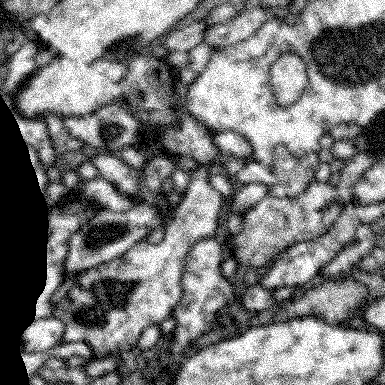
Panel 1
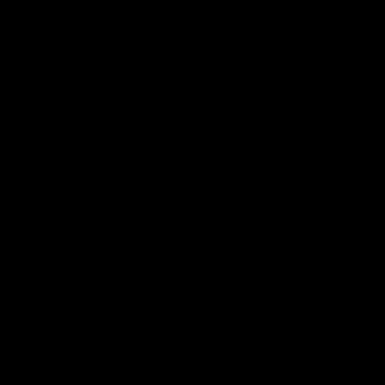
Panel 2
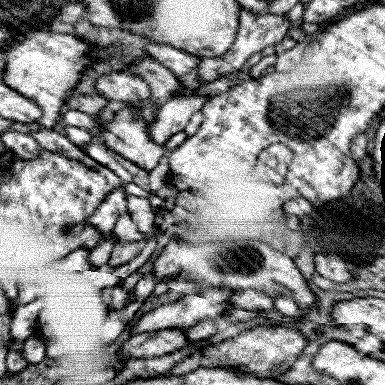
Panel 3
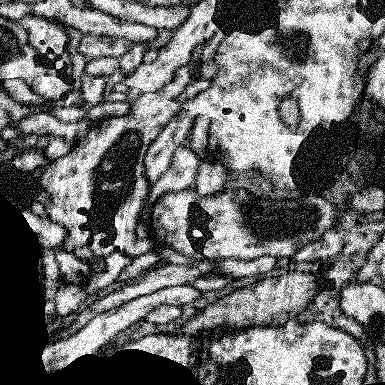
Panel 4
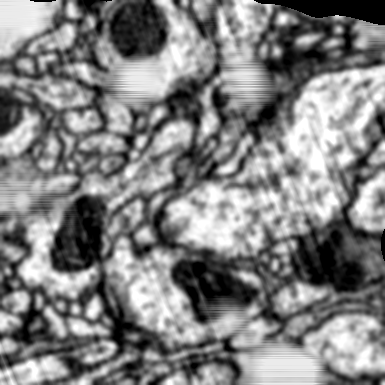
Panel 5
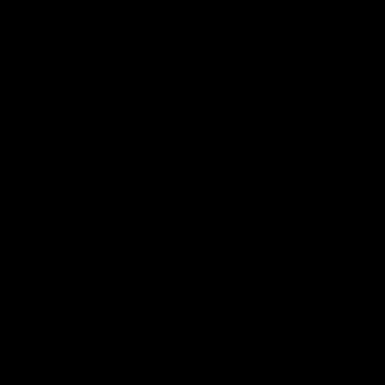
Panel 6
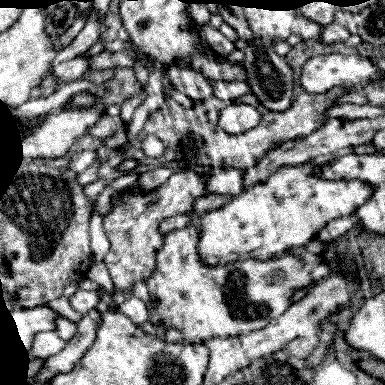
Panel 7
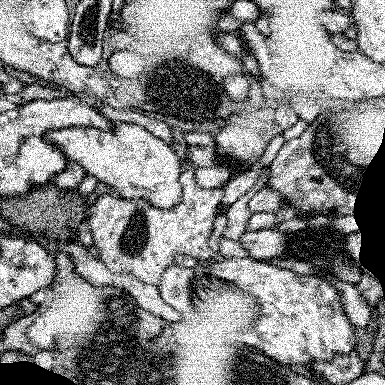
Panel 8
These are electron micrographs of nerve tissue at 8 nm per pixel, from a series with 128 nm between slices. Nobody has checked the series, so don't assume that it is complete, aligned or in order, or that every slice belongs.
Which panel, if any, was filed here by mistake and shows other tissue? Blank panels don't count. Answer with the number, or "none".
none

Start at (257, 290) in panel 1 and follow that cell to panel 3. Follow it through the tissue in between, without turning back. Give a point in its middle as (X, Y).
(145, 346)

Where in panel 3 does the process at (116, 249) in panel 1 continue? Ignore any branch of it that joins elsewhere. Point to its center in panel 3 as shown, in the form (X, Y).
(106, 216)

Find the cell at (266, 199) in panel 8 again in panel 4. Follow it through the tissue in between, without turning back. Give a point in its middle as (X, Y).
(59, 148)

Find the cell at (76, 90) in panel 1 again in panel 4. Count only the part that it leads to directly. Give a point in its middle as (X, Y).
(50, 37)

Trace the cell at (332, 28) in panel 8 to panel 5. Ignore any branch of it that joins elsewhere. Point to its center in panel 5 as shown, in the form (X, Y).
(87, 73)

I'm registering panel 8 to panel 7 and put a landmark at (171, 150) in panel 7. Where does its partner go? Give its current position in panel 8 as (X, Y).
(212, 88)

